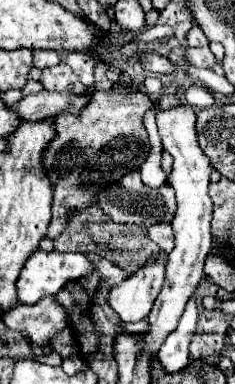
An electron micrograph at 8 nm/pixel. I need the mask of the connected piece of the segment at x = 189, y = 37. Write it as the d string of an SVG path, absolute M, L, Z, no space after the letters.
M192 25L192 29L186 33L186 43L188 47L202 47L202 45L208 45L208 39L204 35L204 31L200 31L200 25Z

